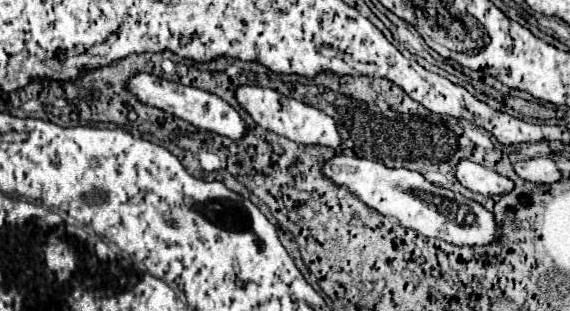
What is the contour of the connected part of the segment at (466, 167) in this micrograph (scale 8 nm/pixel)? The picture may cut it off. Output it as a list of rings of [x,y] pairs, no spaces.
[[[461,159],[455,167],[455,177],[457,181],[471,189],[473,193],[483,193],[483,195],[501,195],[513,189],[513,181],[501,177],[495,171],[485,169],[483,165],[477,165],[469,159]]]

